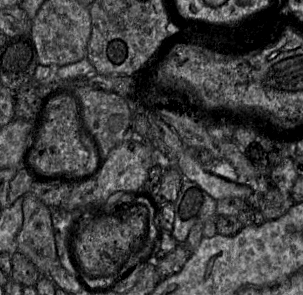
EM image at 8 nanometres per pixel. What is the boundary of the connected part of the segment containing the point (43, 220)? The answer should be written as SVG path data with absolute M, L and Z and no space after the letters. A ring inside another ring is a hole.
M31 193L23 197L23 224L16 236L16 250L26 256L42 276L61 265L52 224L52 209Z

